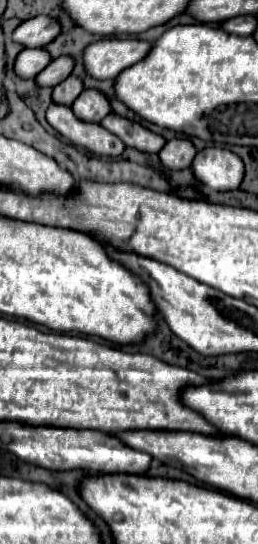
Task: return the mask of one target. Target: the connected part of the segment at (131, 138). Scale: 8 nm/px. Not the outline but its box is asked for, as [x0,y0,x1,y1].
[100,114,166,154]

